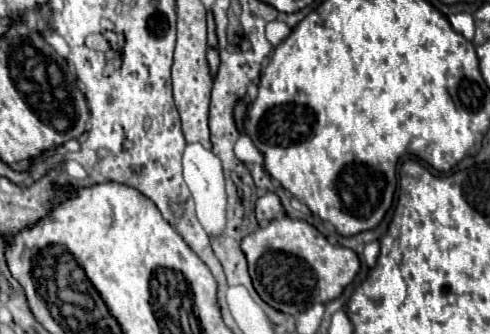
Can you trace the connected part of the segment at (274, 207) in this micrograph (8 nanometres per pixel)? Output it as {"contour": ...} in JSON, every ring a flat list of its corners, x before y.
{"contour":[[275,192,263,194,263,196,257,200,255,214,257,214,259,224,261,224,261,226,267,226,273,218,277,218,279,214,283,214,283,206,281,206,279,196,277,196]]}

